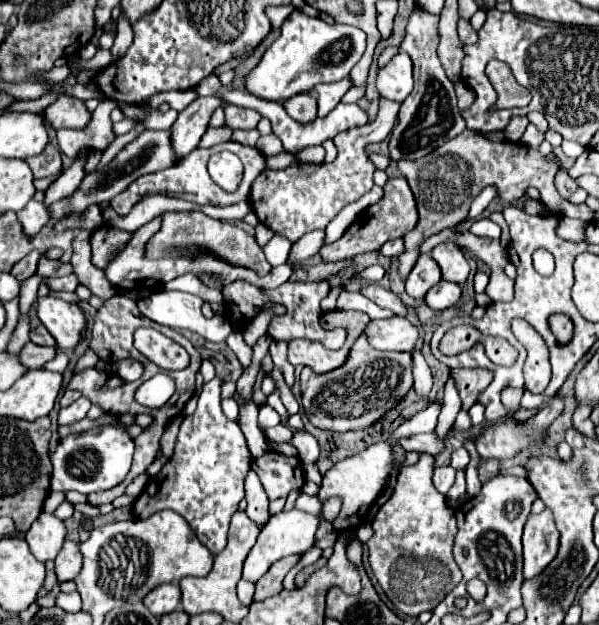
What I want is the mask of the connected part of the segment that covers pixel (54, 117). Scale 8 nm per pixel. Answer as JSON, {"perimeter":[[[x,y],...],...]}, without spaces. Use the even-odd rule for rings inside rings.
{"perimeter":[[[61,95],[45,109],[45,119],[55,131],[85,129],[91,121],[91,111],[85,107],[85,101],[73,95]]]}

